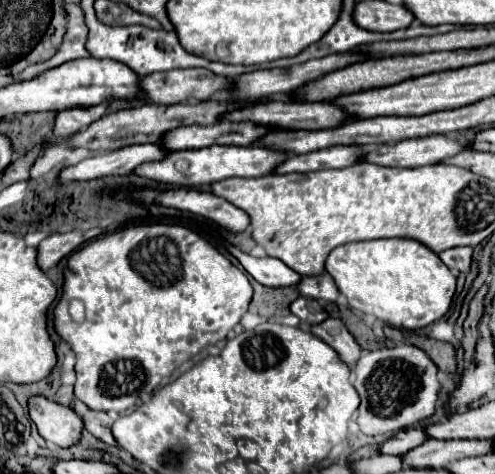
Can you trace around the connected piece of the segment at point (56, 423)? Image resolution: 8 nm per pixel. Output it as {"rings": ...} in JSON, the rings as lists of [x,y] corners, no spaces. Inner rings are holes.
{"rings":[[[32,395],[28,399],[28,413],[46,441],[60,447],[70,447],[80,441],[84,423],[70,407],[46,399],[44,395]]]}

